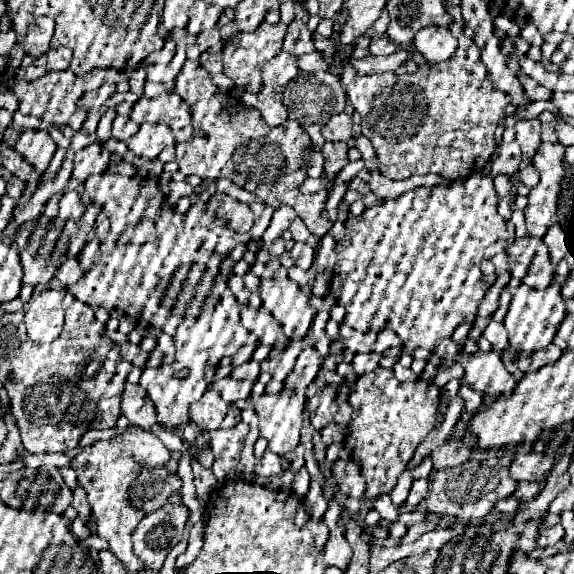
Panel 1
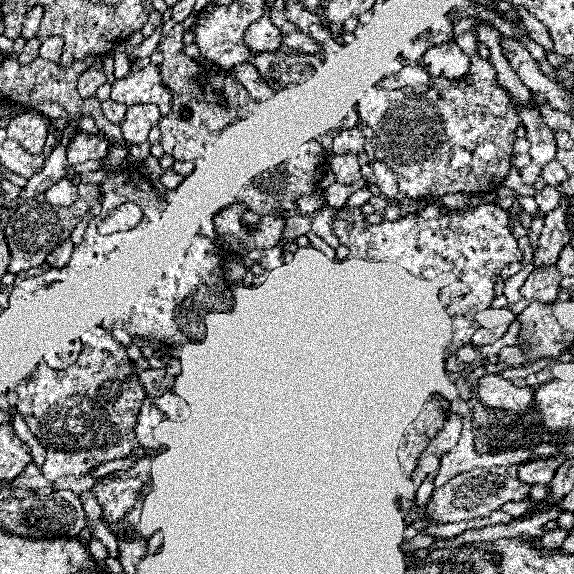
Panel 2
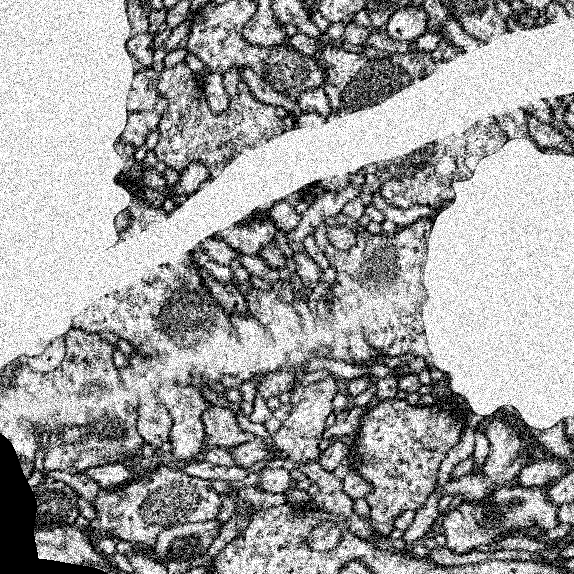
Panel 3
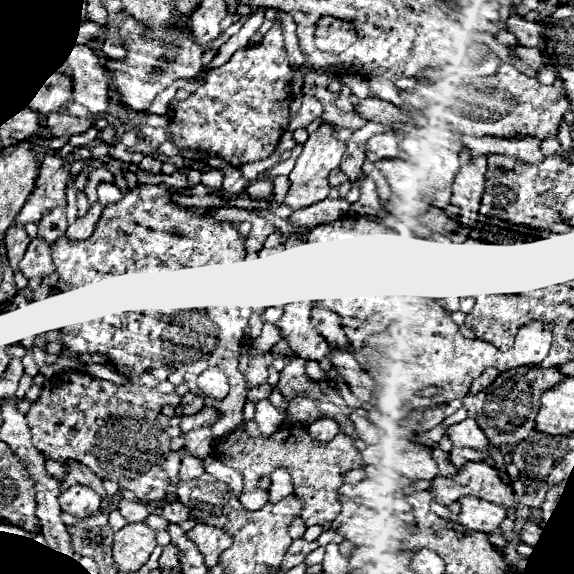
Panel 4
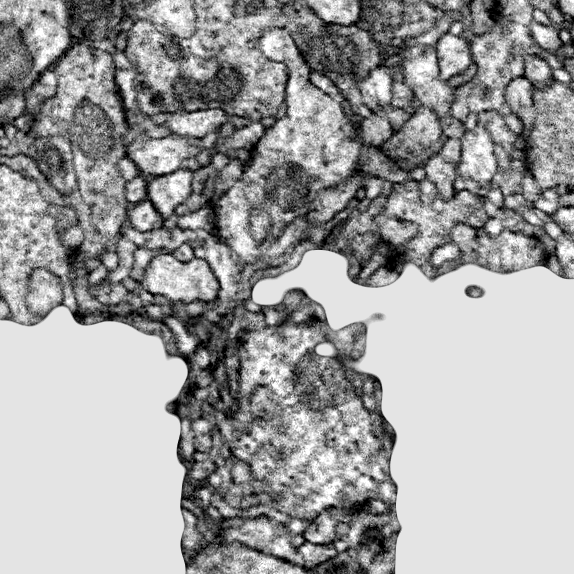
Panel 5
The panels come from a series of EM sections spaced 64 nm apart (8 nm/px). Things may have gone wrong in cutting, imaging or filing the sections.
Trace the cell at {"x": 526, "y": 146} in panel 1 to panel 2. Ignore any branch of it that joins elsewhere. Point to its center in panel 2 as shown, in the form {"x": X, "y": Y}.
{"x": 544, "y": 149}

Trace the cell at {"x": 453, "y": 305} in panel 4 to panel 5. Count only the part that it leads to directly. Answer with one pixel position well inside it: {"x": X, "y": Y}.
{"x": 244, "y": 138}

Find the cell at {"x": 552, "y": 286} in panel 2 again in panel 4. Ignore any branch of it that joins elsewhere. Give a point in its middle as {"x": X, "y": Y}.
{"x": 52, "y": 223}

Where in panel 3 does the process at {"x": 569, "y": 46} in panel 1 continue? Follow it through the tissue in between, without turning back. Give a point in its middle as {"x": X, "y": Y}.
{"x": 556, "y": 13}

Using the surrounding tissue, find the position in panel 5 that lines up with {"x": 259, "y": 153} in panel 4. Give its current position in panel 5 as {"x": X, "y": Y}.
{"x": 169, "y": 338}

